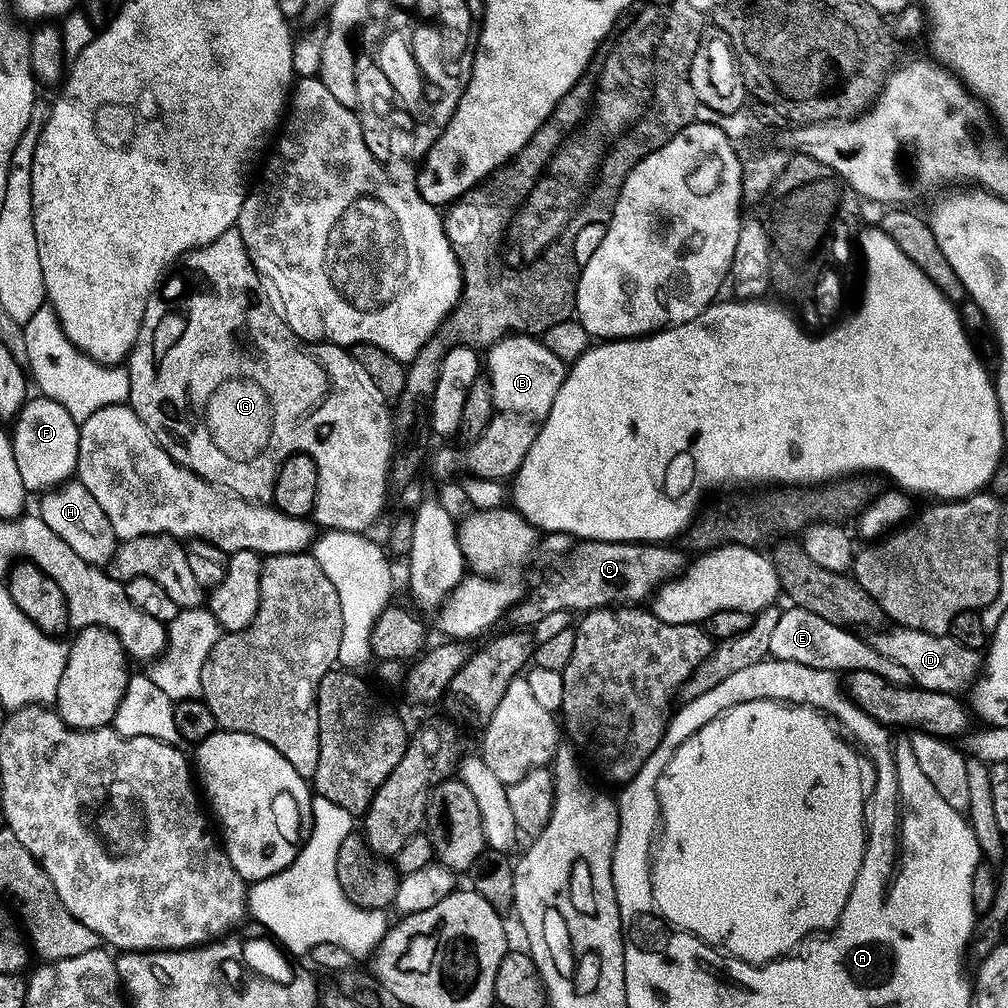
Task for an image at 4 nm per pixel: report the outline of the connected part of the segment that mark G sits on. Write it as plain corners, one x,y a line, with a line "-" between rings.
235,227
227,228
225,232
218,238
214,238
214,242
203,244
200,248
194,248
190,252
184,253
180,257
178,263
167,273
166,278
161,279
157,284
155,292
152,297
146,302
146,310
142,318
142,326
138,330
138,338
136,345
133,346
131,352
128,354
126,361
126,369
129,374
129,398
127,403
134,410
134,414
138,414
138,418
148,429
150,434
160,443
165,450
170,454
170,458
174,458
183,468
188,468
196,476
201,476
202,479
207,480
208,483
219,486
221,489
227,490
231,495
241,496
244,500
254,500
257,502
268,502
272,499
272,491
274,490
274,482
276,481
276,472
279,470
283,461
292,456
295,452
304,452
310,458
314,458
314,462
318,466
318,478
320,485
318,486
318,498
316,499
316,511
314,513
314,520
317,525
321,524
321,529
335,530
337,532
358,532
361,534
367,533
368,527
375,522
380,516
380,511
384,508
384,495
390,489
390,473
392,471
392,462
394,459
394,451
392,452
392,428
394,429
394,416
390,411
389,401
382,398
382,394
378,394
378,389
374,386
373,380
358,367
358,362
354,362
351,351
347,347
339,344
329,344
327,342
309,342
307,340
300,340
298,337
288,329
288,325
284,322
284,317
275,307
274,309
268,305
268,300
264,297
264,292
260,289
262,285
262,276
258,271
249,251
248,247
242,242
239,231

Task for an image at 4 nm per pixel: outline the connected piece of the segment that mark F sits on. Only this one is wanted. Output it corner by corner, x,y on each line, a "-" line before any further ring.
41,394
36,398
25,402
10,428
14,462
18,462
22,482
32,494
63,485
75,473
80,437
79,427
62,405

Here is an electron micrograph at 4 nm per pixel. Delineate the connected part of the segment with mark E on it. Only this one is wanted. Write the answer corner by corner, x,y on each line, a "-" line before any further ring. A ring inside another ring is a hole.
795,606
785,607
780,613
778,622
774,625
774,630
770,637
770,650
768,656
774,660
785,660
786,662
798,662
802,666
810,666
818,670
835,672
837,674
847,674
858,670
870,670
891,684
902,684
905,686
912,684
910,673
898,662
890,658
882,658
878,650
872,648
867,639
855,636
851,627
843,624
835,624
826,618
818,618
805,608

